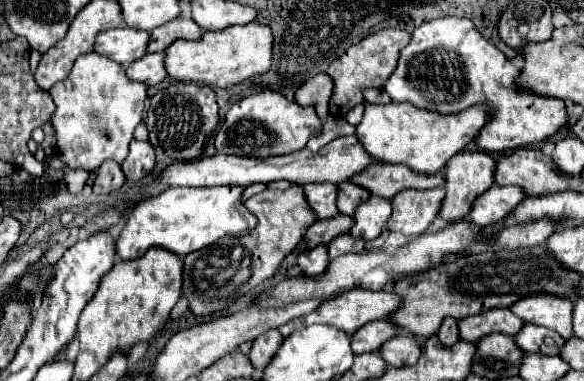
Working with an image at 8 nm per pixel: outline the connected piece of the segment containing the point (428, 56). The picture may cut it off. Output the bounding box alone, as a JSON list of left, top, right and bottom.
[384,17,568,153]

